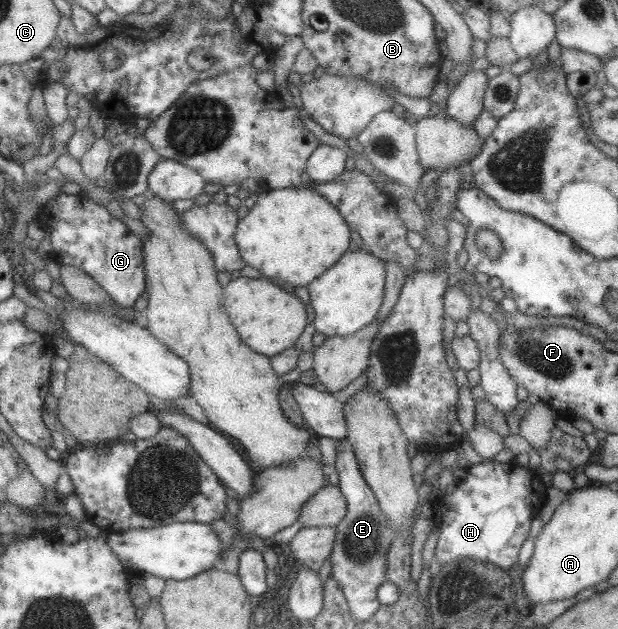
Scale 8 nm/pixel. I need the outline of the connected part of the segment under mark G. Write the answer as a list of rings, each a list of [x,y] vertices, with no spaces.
[[[58,193],[41,208],[37,221],[45,232],[50,233],[52,249],[50,258],[62,265],[84,269],[123,308],[131,308],[144,292],[146,285],[143,241],[132,233],[120,219],[112,216],[104,205],[90,200],[85,193],[76,195]]]

